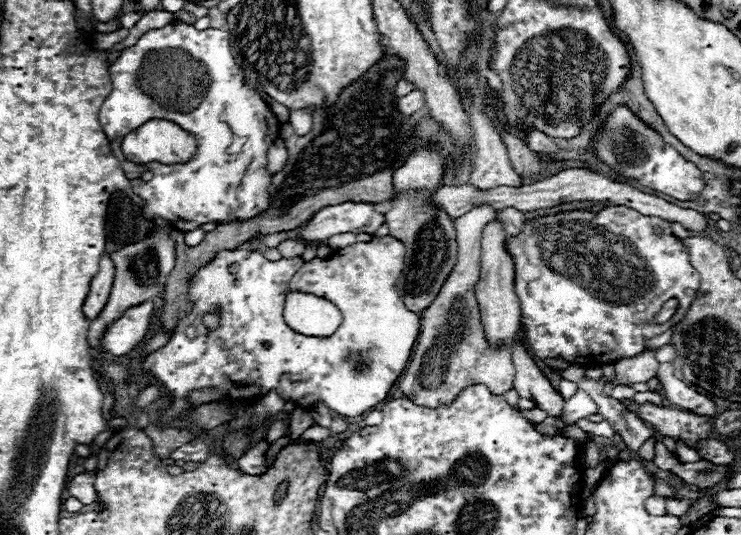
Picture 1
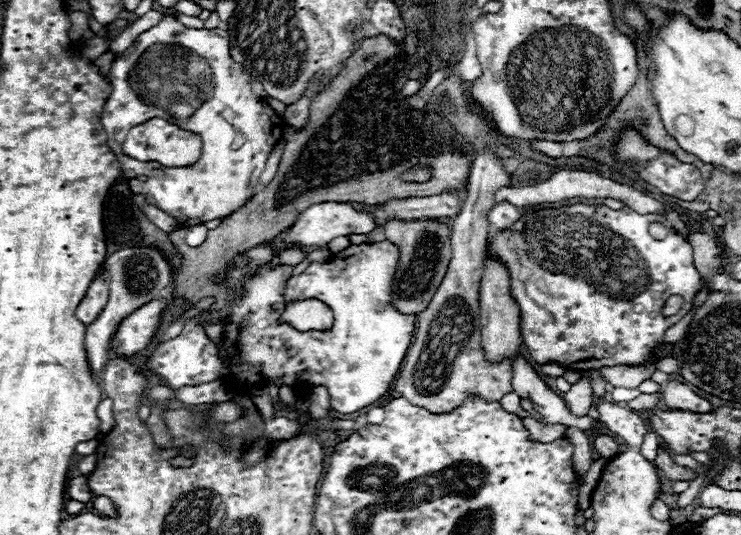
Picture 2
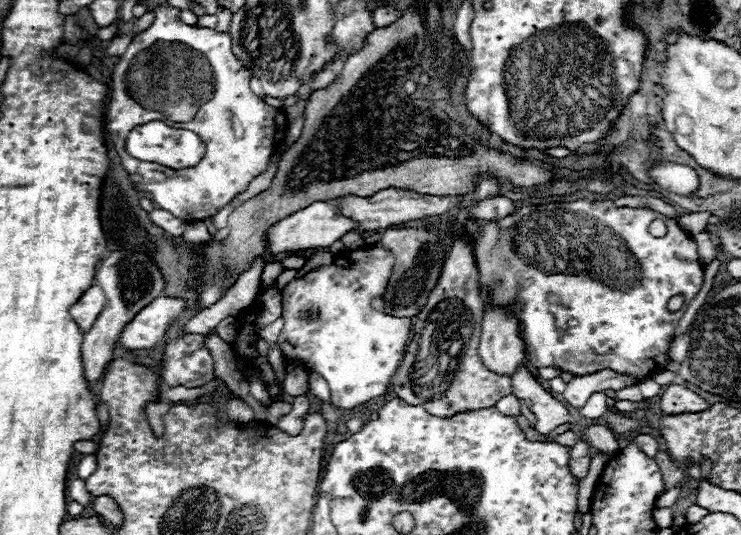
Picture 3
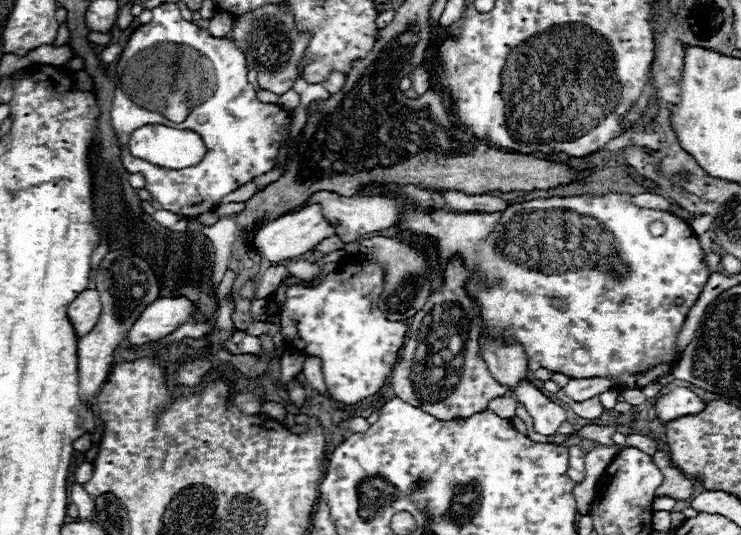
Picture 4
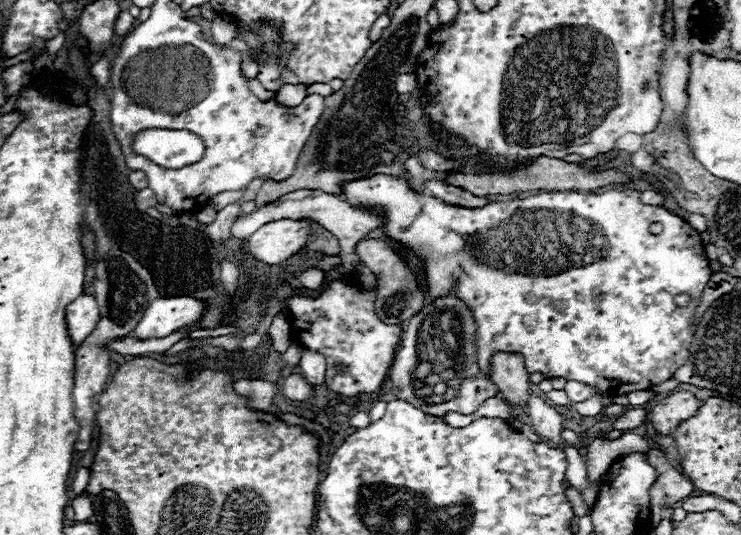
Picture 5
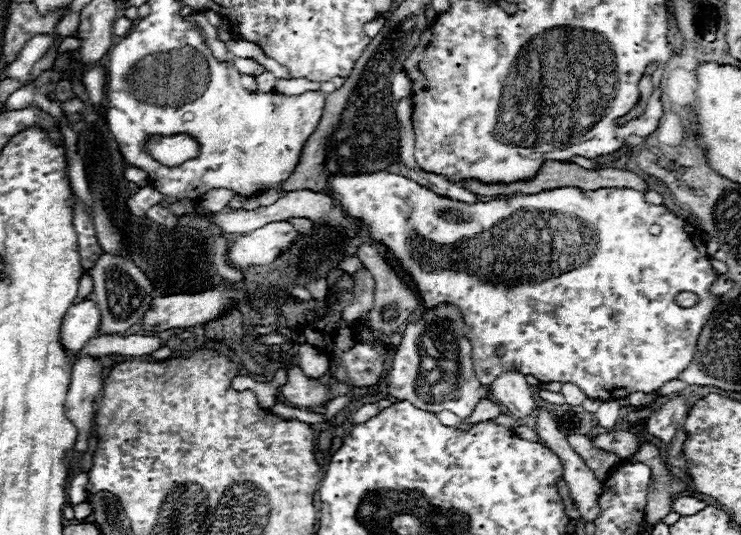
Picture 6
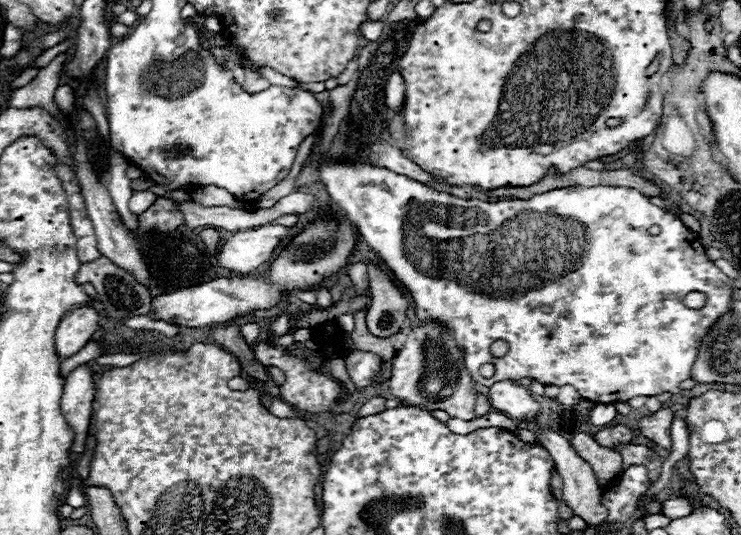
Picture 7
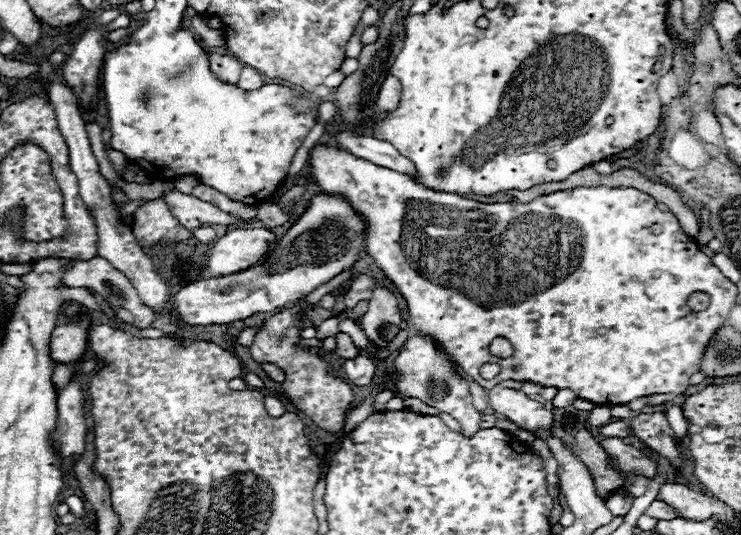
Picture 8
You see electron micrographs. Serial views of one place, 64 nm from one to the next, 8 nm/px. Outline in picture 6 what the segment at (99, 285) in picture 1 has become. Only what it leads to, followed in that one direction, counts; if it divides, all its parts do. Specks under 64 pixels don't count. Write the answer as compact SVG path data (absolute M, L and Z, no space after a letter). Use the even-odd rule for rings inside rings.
M82 300L70 306L62 322L62 344L70 354L76 354L84 344L96 336L100 326L100 310L92 300Z

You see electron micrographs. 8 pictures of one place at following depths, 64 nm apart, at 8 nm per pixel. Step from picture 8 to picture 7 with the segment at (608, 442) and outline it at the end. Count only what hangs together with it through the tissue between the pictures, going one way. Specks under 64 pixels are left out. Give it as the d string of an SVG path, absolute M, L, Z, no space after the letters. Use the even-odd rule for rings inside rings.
M620 446L622 454L622 468L628 468L632 464L644 464L648 468L650 482L656 482L662 474L662 458L648 446Z

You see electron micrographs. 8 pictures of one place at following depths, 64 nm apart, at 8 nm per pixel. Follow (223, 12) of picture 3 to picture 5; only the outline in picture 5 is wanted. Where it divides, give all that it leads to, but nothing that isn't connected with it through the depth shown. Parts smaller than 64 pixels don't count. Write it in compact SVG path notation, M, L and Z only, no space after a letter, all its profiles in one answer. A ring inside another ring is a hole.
M216 14L216 18L210 22L210 36L218 44L228 44L236 38L236 22L230 16Z

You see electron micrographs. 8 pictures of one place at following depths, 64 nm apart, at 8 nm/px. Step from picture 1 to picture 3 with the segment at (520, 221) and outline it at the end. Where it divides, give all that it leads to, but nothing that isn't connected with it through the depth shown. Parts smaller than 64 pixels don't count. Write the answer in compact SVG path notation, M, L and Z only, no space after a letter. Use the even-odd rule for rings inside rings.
M502 196L478 202L472 208L472 214L476 218L480 218L480 220L486 220L486 222L490 222L490 220L498 222L498 220L502 220L502 218L514 214L514 212L516 212L516 204L512 200L508 200L508 198L502 198Z

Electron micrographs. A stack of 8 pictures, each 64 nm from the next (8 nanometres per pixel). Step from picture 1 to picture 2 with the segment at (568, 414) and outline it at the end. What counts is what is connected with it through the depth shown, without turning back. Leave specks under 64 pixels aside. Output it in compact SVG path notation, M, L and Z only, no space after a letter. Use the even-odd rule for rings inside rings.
M582 378L580 382L572 384L570 392L564 394L564 402L568 404L568 410L574 416L584 416L590 410L590 396L584 396L584 384L590 384L586 378Z

